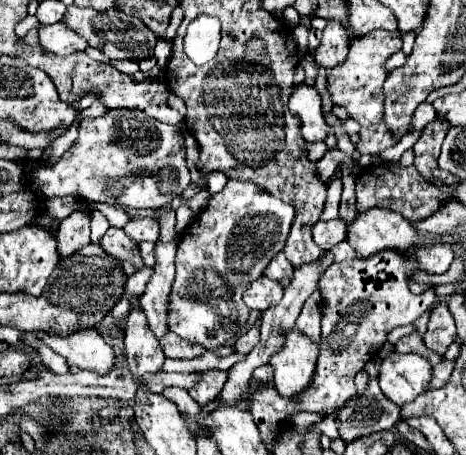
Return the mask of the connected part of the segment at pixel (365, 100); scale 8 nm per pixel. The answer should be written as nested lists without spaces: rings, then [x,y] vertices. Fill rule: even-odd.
[[[371,32],[371,36],[359,38],[349,46],[349,56],[343,64],[339,64],[339,68],[329,70],[329,78],[327,78],[327,88],[329,94],[333,98],[333,104],[343,106],[353,120],[357,120],[363,128],[377,124],[379,120],[383,120],[383,102],[385,102],[385,94],[383,94],[383,82],[387,76],[385,70],[385,62],[389,56],[393,56],[395,52],[401,50],[401,32]]]

